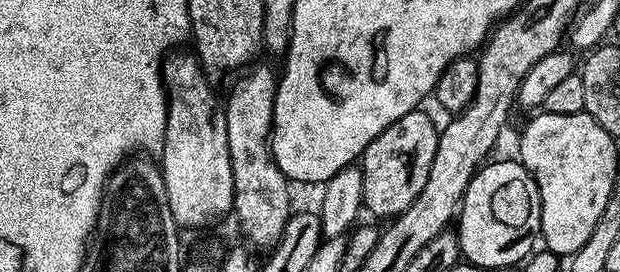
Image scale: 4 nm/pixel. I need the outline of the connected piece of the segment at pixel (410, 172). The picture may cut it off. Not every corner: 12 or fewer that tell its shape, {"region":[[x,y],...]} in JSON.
{"region":[[406,113],[360,158],[362,202],[384,221],[422,193],[439,128]]}

